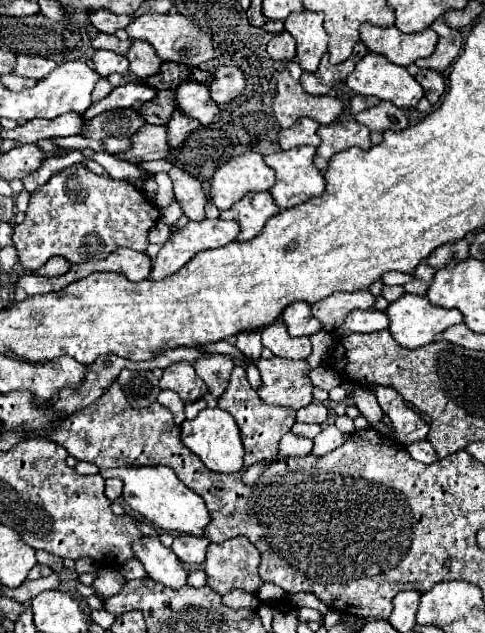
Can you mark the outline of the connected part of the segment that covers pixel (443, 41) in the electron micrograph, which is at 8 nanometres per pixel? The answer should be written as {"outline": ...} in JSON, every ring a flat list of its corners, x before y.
{"outline":[[435,20,431,24,431,28,439,34,439,40,437,40,437,48,431,56,427,58,421,58,417,60,415,64,419,68,433,68,433,70,439,70,443,72,461,52,461,44,463,44,463,36,459,30,453,30,449,28,443,20]]}

